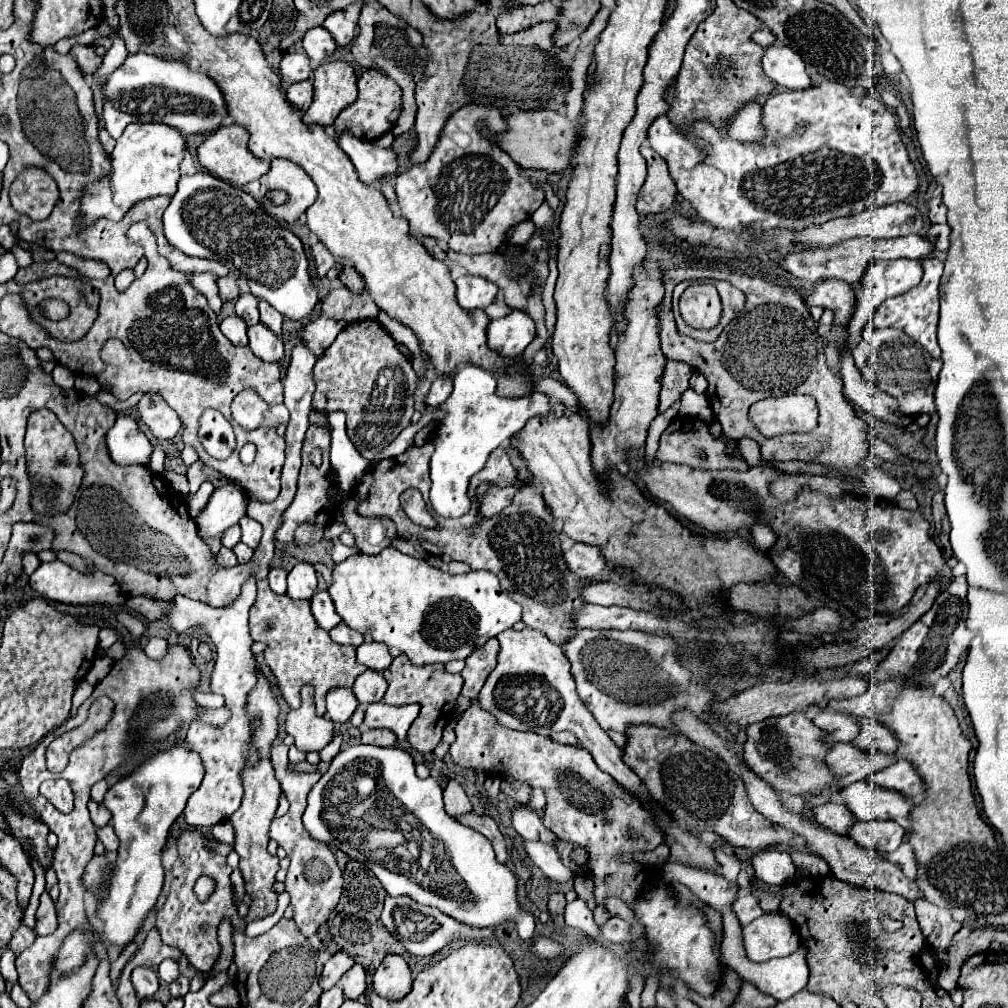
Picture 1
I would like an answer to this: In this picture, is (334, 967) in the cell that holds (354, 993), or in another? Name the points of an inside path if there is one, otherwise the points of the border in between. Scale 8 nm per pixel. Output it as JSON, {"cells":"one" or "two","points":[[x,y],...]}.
{"cells":"two","points":[[338,985],[341,976],[343,976],[343,974],[345,974],[345,972],[347,972],[349,968],[352,968],[356,963]]}

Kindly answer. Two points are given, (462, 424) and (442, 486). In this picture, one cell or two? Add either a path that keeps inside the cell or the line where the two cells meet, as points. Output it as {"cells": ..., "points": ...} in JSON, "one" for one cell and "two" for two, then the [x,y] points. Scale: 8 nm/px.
{"cells":"one","points":[[456,454]]}

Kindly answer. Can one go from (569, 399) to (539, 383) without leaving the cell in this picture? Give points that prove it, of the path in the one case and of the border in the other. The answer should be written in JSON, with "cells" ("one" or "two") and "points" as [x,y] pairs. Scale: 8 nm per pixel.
{"cells":"one","points":[[554,387]]}

